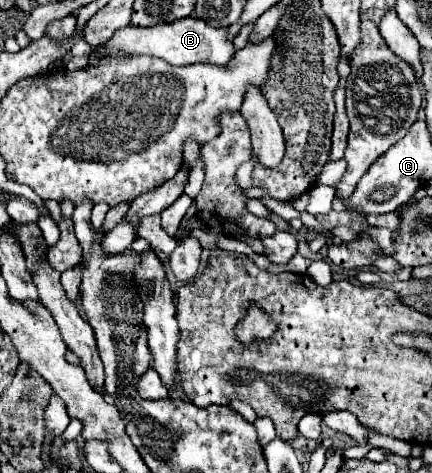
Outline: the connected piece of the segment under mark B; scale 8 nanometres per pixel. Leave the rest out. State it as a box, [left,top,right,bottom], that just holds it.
[88,16,234,66]

